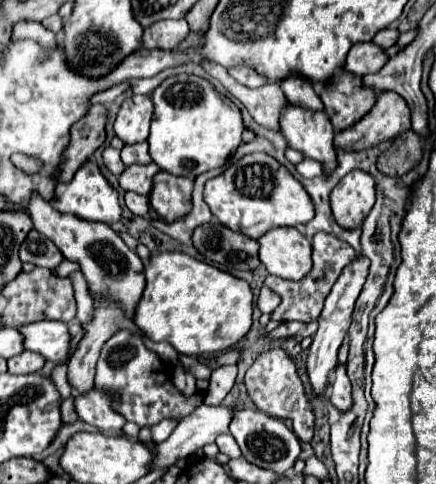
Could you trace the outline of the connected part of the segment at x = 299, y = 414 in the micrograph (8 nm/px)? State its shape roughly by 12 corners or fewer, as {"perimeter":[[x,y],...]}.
{"perimeter":[[284,348],[258,356],[244,378],[258,410],[292,420],[310,442],[314,412]]}

